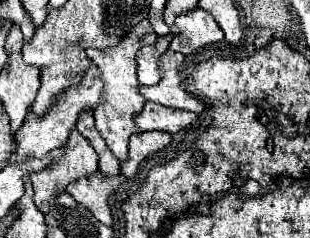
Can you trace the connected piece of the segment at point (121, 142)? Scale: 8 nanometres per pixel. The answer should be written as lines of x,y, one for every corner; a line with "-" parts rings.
141,21
139,25
135,25
125,39
107,51
97,51
97,49
87,49
89,59
103,71
103,83
105,83
105,103
99,105
95,109
95,125
97,131
101,133
101,137
105,139
107,147
111,149
111,153
119,159
119,163
127,161
129,157
129,137
133,133
141,133
141,129
137,129
135,117
137,113
141,113
145,99
141,97
141,83
137,81
137,51
145,45
153,45
153,41
157,41
157,33
153,33
153,27
149,25
149,21

